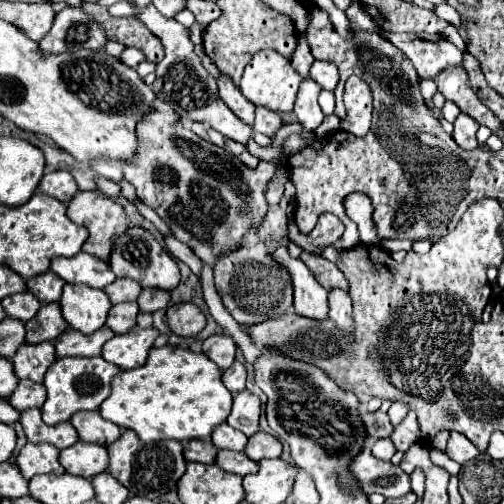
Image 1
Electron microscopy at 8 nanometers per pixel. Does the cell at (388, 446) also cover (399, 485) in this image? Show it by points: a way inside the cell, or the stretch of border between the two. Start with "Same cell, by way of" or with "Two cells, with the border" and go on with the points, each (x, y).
Two cells, with the border (369, 443), (371, 452), (377, 458), (381, 458), (381, 460), (390, 460)

